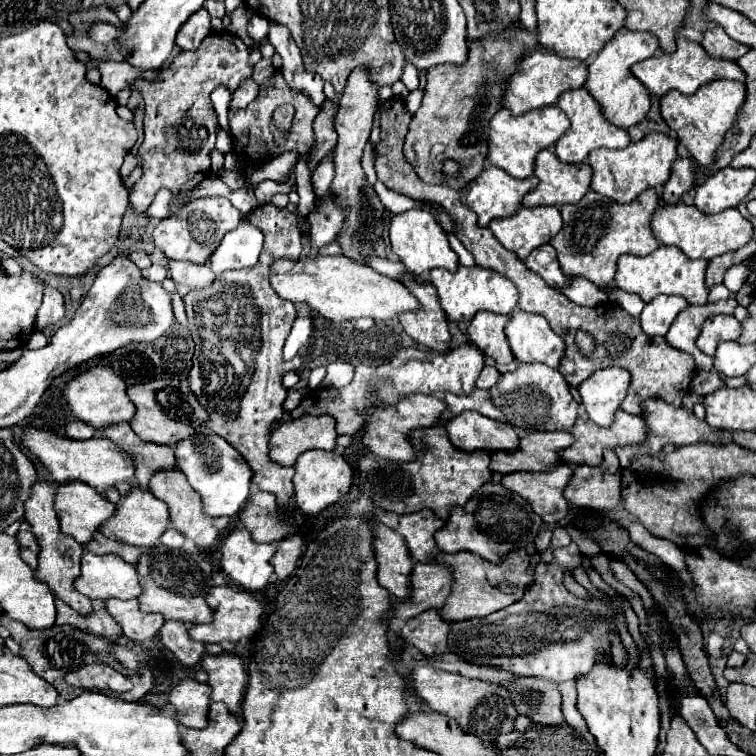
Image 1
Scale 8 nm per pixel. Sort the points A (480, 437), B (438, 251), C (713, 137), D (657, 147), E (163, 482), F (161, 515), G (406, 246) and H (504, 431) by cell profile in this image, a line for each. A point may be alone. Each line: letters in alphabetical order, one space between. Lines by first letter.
A H
B G
C
D
E
F

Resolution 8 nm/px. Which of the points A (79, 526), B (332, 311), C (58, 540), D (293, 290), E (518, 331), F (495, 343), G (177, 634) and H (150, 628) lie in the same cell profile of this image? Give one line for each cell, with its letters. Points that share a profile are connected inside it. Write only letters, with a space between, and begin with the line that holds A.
A
B D
C
E
F
G
H

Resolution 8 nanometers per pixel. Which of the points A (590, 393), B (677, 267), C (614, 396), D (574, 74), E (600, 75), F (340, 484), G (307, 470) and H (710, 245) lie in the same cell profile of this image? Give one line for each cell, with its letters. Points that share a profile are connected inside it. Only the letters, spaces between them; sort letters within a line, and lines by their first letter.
A C
B
D
E
F G
H

